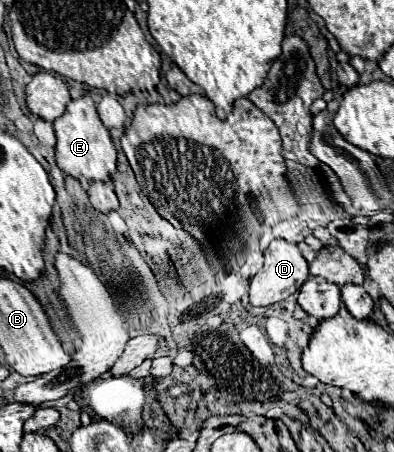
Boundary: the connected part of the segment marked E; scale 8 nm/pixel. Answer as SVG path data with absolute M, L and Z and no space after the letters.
M84 95L76 101L70 101L66 113L54 121L56 131L56 163L58 167L74 177L74 179L88 179L88 181L110 181L116 173L116 149L110 139L108 129L102 125L96 105L90 95Z

